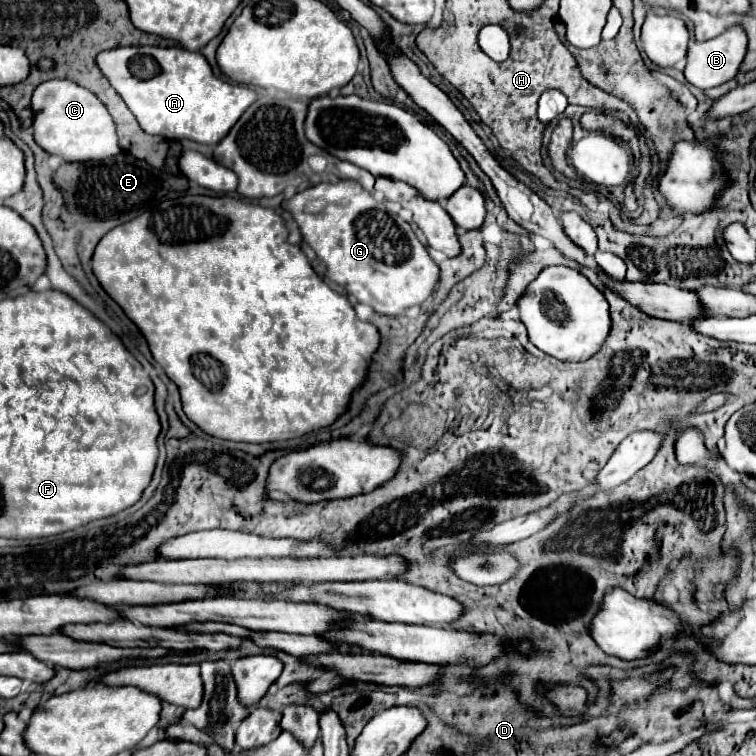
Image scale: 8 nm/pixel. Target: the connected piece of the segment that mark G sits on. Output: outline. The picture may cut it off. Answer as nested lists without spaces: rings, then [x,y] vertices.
[[[357,182],[317,184],[297,192],[283,202],[283,208],[293,214],[305,242],[327,266],[329,280],[341,284],[351,294],[348,299],[355,301],[353,308],[360,320],[371,322],[372,316],[380,314],[399,316],[433,296],[439,282],[439,266],[417,240],[411,226],[393,222],[385,206],[375,202]]]

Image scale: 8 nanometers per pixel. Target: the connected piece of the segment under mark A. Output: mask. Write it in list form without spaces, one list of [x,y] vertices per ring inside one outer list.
[[[125,46],[105,50],[97,58],[99,68],[111,86],[123,96],[127,108],[147,134],[167,140],[193,140],[199,144],[219,144],[243,112],[257,100],[247,85],[230,84],[217,78],[199,52],[161,46]]]

